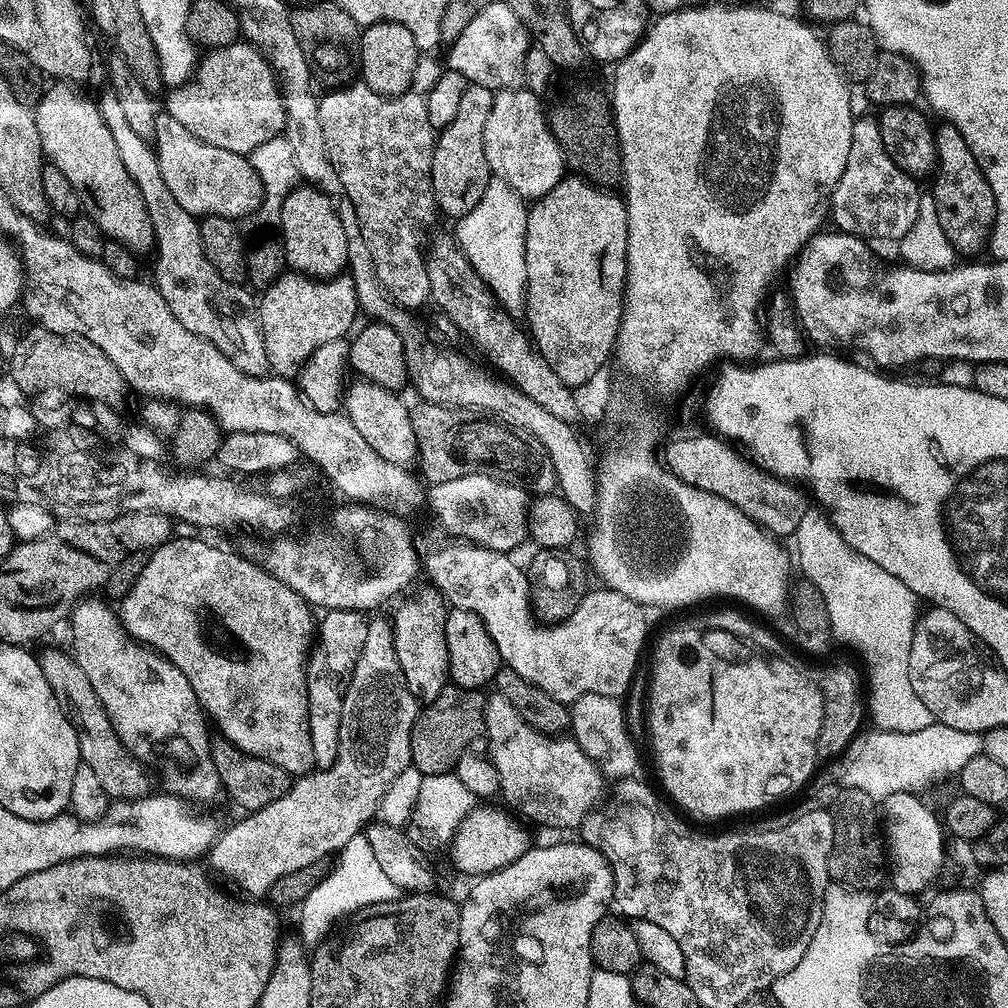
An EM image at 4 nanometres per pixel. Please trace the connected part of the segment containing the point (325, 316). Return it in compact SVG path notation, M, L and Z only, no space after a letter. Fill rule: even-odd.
M285 271L262 292L258 300L258 319L262 342L266 342L269 369L277 376L295 377L322 342L344 340L353 331L359 307L351 275L313 278Z

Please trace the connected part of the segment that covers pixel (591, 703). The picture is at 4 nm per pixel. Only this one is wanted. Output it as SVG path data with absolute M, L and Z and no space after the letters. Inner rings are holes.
M582 694L570 705L572 722L570 735L573 740L582 746L582 750L593 760L605 777L619 782L631 777L636 768L636 744L628 733L628 720L624 717L624 708L621 701L606 694Z

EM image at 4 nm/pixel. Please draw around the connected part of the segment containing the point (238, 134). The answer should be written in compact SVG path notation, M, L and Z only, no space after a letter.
M237 42L211 49L205 56L195 80L167 93L167 115L178 118L194 138L239 156L247 156L262 142L281 135L288 123L284 94L263 52L255 44Z

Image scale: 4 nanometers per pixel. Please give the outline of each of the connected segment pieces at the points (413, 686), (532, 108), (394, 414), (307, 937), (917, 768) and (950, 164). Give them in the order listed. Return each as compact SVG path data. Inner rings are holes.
M404 604L397 610L396 617L391 617L390 623L400 680L417 701L427 702L438 698L438 694L450 680L448 651L441 617L436 617L424 604Z
M523 86L501 89L493 95L490 118L486 118L486 162L493 177L508 183L523 198L544 196L566 175L564 155L548 129L546 108L540 99Z
M363 378L353 379L353 383L342 394L342 410L350 418L354 430L366 438L368 445L386 462L405 466L411 465L416 451L416 439L412 430L412 417L409 405L404 405L397 393L386 390L374 382Z
M362 834L350 838L350 842L346 842L346 846L340 849L335 860L336 865L326 872L318 886L314 886L314 890L310 890L310 894L306 894L306 898L298 906L298 913L300 912L298 936L304 947L309 950L315 948L333 931L332 923L339 916L351 917L361 910L368 909L372 904L399 900L402 895L402 889L394 886L394 882L390 882L390 878L386 878L386 874L378 870L378 862L374 862L366 838Z
M933 722L926 730L918 730L914 734L901 732L882 732L879 730L861 731L854 737L850 746L835 761L834 776L841 788L862 790L862 794L870 794L870 798L882 802L890 794L899 792L923 793L923 788L931 784L940 784L943 780L959 777L962 766L970 762L970 758L978 758L984 751L984 738L979 732L954 730L954 726L946 726Z
M947 122L937 123L934 128L936 137L936 167L932 180L932 204L936 207L935 224L946 234L957 253L974 252L982 248L996 222L996 203L990 182L980 172L974 154L966 146L966 138L954 125Z

